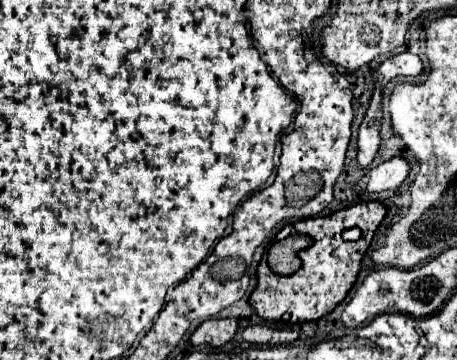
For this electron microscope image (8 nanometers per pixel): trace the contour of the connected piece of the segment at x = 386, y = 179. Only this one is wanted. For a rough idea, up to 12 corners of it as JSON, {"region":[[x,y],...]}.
{"region":[[403,158],[381,162],[357,182],[357,192],[393,190],[409,174]]}

